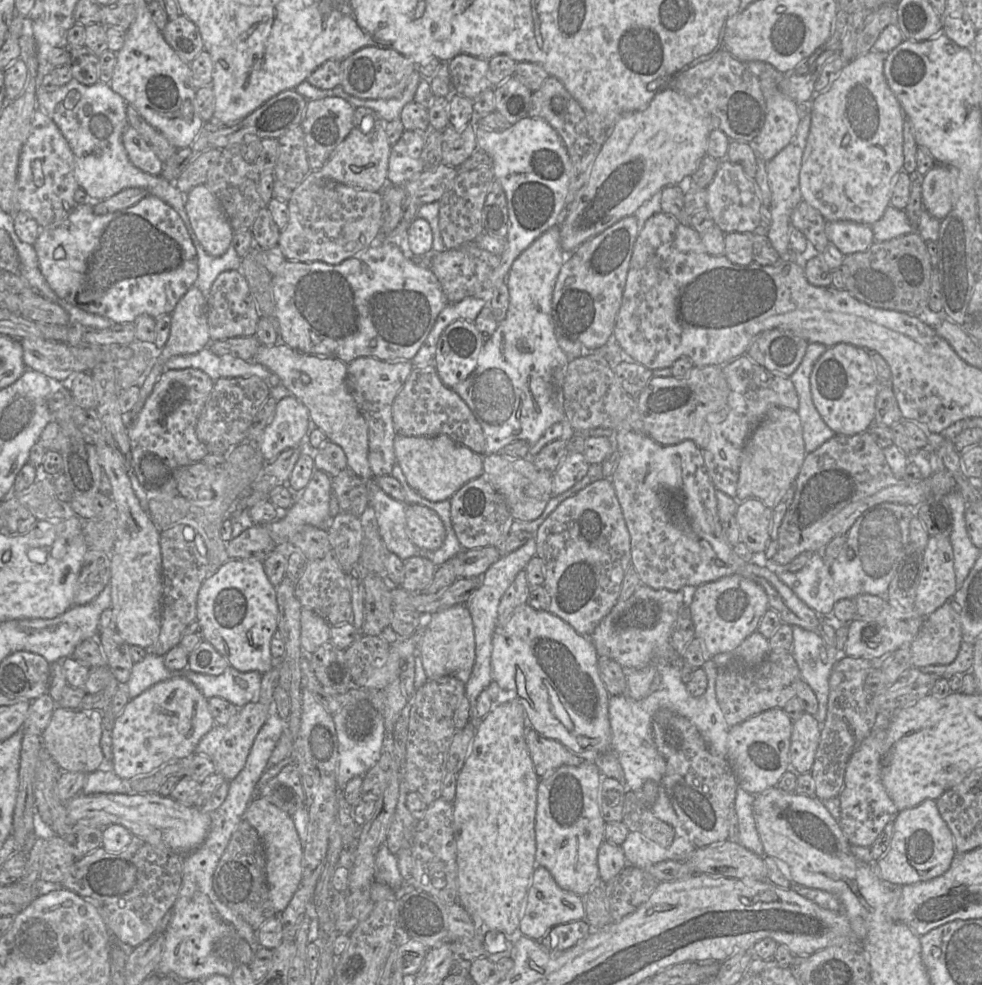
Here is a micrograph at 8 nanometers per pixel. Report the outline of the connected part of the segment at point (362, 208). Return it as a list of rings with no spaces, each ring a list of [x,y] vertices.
[[[311,171],[300,185],[292,190],[287,205],[288,223],[281,230],[278,239],[278,247],[286,260],[336,265],[365,251],[374,244],[375,238],[381,232],[381,193],[357,190],[324,176],[321,171]]]

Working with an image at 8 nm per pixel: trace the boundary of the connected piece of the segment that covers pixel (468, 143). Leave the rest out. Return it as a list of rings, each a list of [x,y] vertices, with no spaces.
[[[468,123],[461,130],[448,125],[443,130],[442,163],[458,168],[477,149],[476,123]]]

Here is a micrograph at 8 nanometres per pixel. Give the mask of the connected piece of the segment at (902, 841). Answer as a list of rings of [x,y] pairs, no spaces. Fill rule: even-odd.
[[[926,799],[913,808],[898,812],[887,853],[877,863],[877,873],[893,887],[915,884],[944,874],[955,855],[953,834],[941,817],[936,801]]]

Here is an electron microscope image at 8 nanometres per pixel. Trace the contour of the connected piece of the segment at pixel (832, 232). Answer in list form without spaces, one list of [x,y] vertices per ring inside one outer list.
[[[826,221],[825,232],[844,256],[864,252],[874,242],[872,227],[853,221]]]

